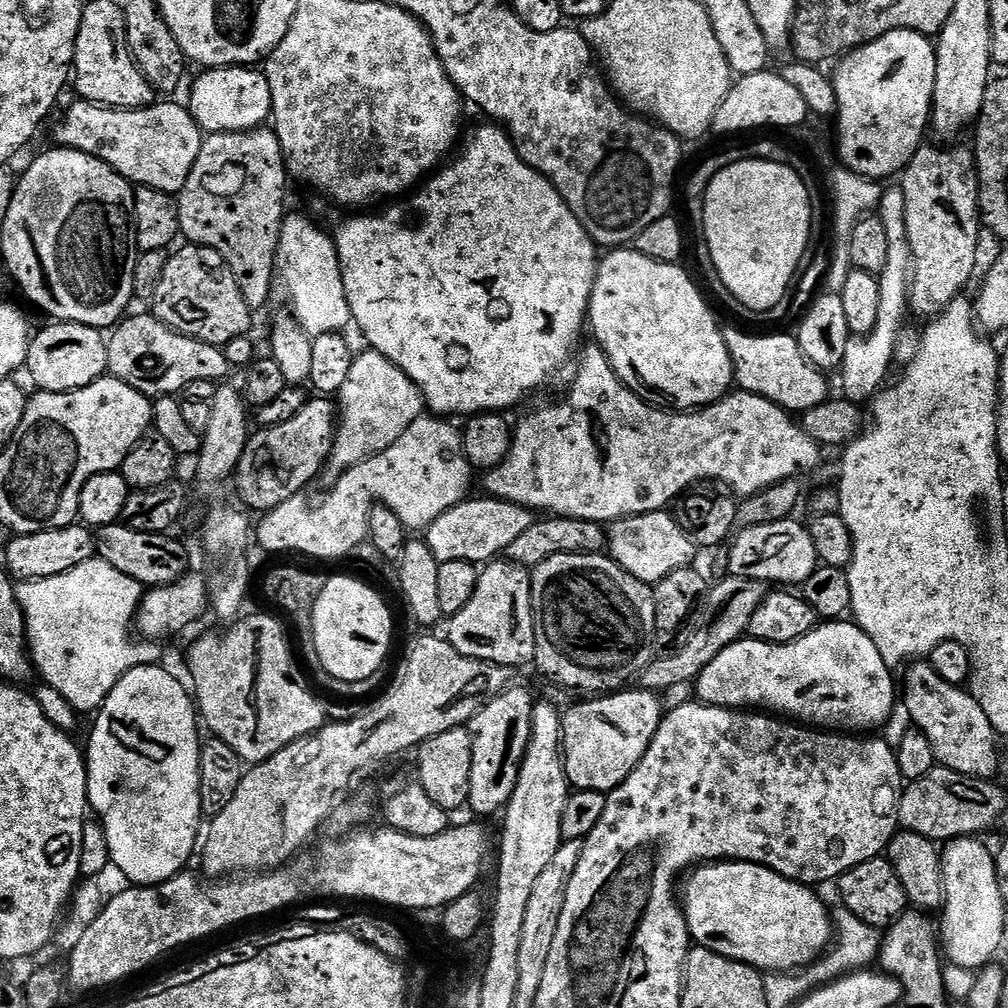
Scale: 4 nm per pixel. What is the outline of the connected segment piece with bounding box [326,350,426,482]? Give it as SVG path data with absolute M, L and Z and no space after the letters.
M364 350L361 356L359 353L353 359L350 374L338 394L338 427L332 443L332 454L328 457L326 465L326 476L329 476L329 481L336 481L346 469L394 446L394 442L398 442L398 438L402 438L402 434L406 434L408 427L419 416L425 415L425 412L424 395L420 393L418 386L414 386L414 382L410 382L406 373L398 370L398 366L394 366L394 362L371 350Z

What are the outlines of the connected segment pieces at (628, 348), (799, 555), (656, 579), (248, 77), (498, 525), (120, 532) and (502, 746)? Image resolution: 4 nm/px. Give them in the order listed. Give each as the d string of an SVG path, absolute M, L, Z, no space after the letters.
M628 246L609 251L607 255L599 261L596 270L588 319L591 335L592 332L596 335L595 343L607 354L621 382L649 404L668 410L704 408L729 395L734 373L721 325L716 325L715 314L708 309L703 294L683 272L683 267L654 262L654 258L646 258Z
M796 518L740 528L731 544L727 571L734 576L760 580L769 586L802 586L818 566L811 531L805 525L803 528Z
M661 510L637 516L623 516L621 520L611 521L607 525L607 555L615 560L618 567L641 580L643 584L659 584L662 578L674 574L674 570L689 567L696 552L698 553L698 545L689 529L679 519L676 521L670 513L671 511Z
M237 66L209 68L199 74L201 76L192 84L190 111L201 132L248 132L269 123L272 99L263 71L252 66Z
M465 498L442 514L426 529L426 542L441 564L446 562L470 562L483 566L507 553L510 542L517 540L534 523L531 508L523 508L512 502L495 498L472 500Z
M122 522L107 524L104 528L95 529L96 556L110 562L114 570L122 570L126 578L134 578L134 582L143 584L145 589L161 588L173 584L189 571L188 552L171 535L163 532L143 532L130 530Z
M505 687L496 695L466 725L472 736L472 753L474 754L474 762L470 762L470 794L467 807L473 808L480 816L492 816L495 812L500 814L507 809L510 798L514 794L514 786L518 786L518 774L524 761L526 746L530 742L534 697L524 688L507 688Z

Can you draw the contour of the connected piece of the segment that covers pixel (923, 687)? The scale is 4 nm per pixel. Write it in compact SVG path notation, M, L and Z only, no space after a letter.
M928 662L909 663L903 672L902 703L906 706L914 727L926 734L926 738L930 738L937 765L963 776L992 780L1000 768L1000 756L996 753L998 733L990 726L986 710L982 710L971 691L946 682Z

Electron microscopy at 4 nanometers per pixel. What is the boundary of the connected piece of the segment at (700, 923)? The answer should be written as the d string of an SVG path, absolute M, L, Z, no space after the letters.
M709 862L697 867L687 879L682 884L682 907L688 935L699 947L758 968L765 974L797 971L829 951L834 939L834 920L830 908L828 912L809 885L787 880L761 864L743 862Z

